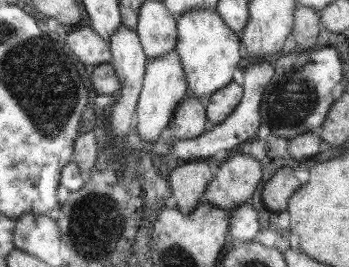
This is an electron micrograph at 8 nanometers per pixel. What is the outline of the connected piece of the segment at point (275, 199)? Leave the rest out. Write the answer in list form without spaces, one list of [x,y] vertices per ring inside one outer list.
[[[279,168],[269,177],[263,187],[261,195],[263,205],[269,213],[278,213],[287,209],[288,200],[300,185],[291,168]]]

